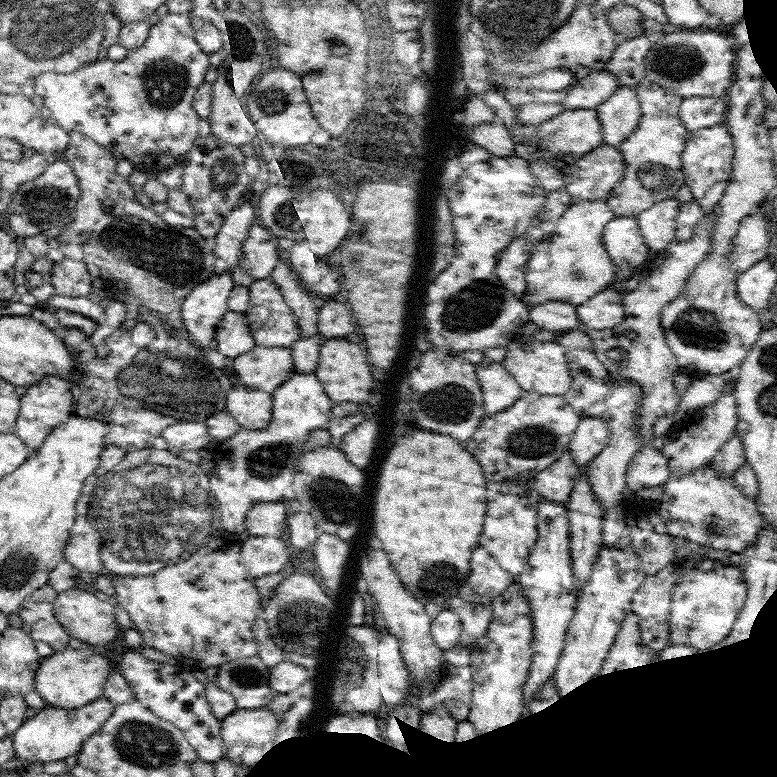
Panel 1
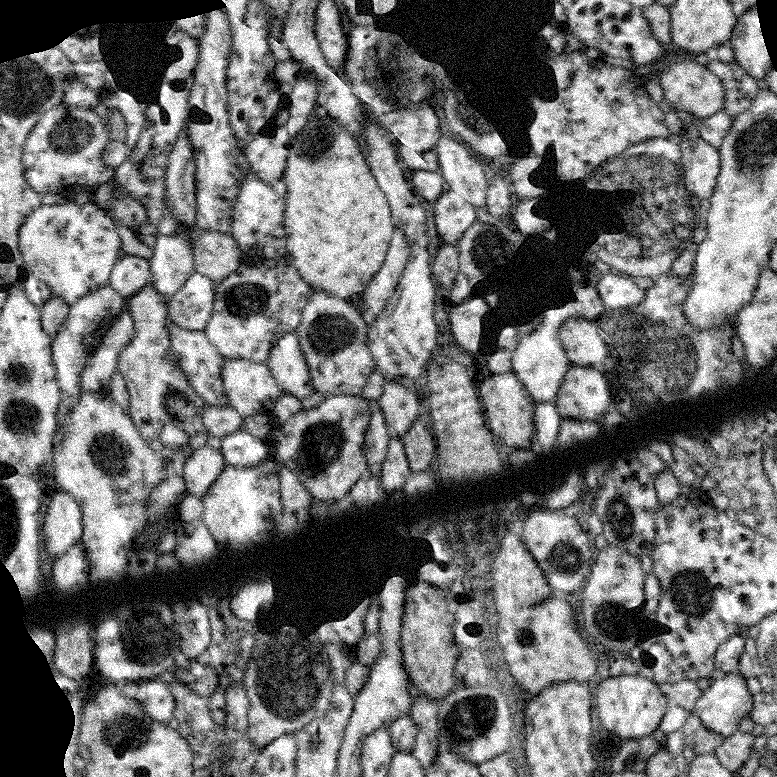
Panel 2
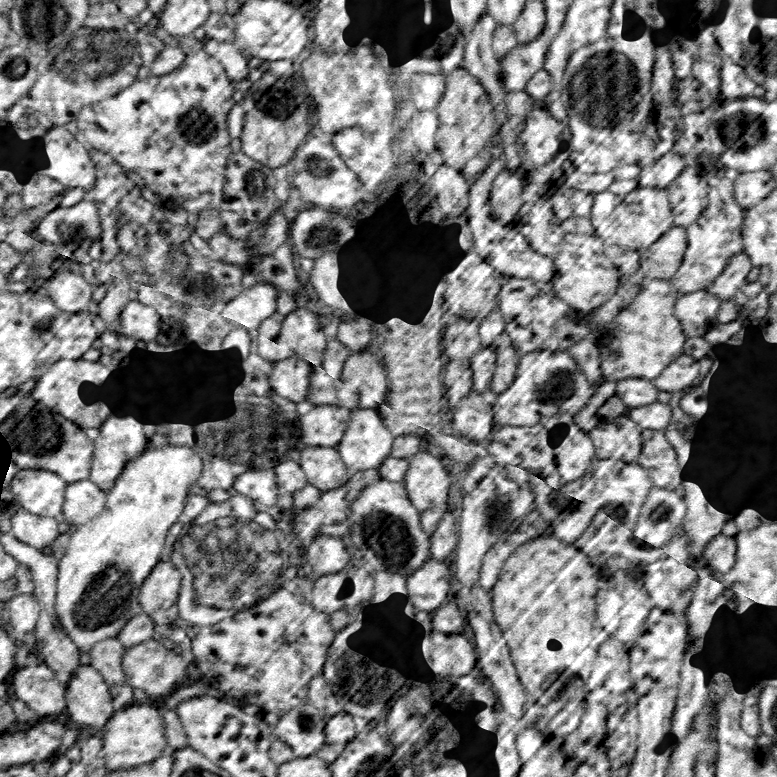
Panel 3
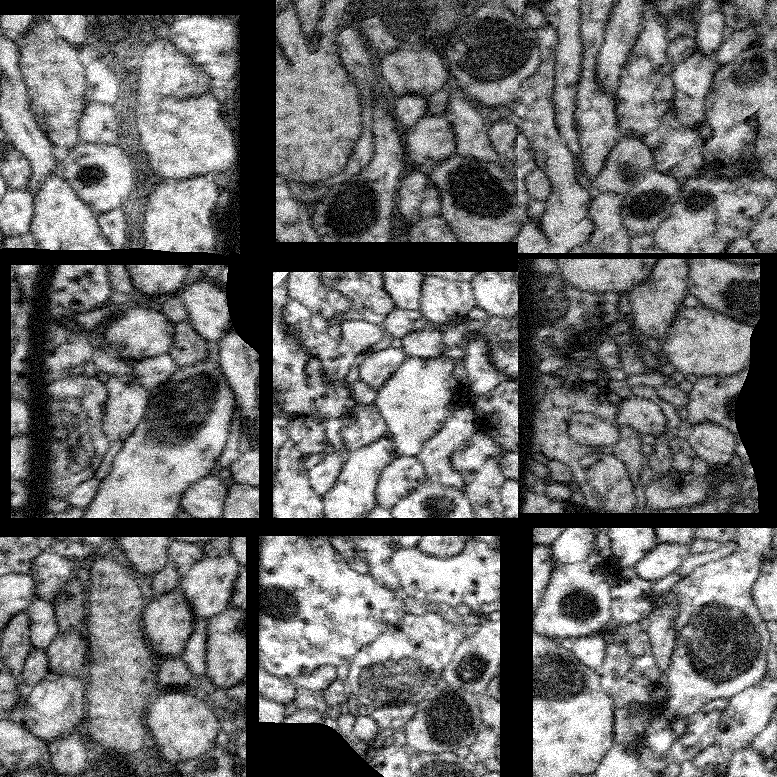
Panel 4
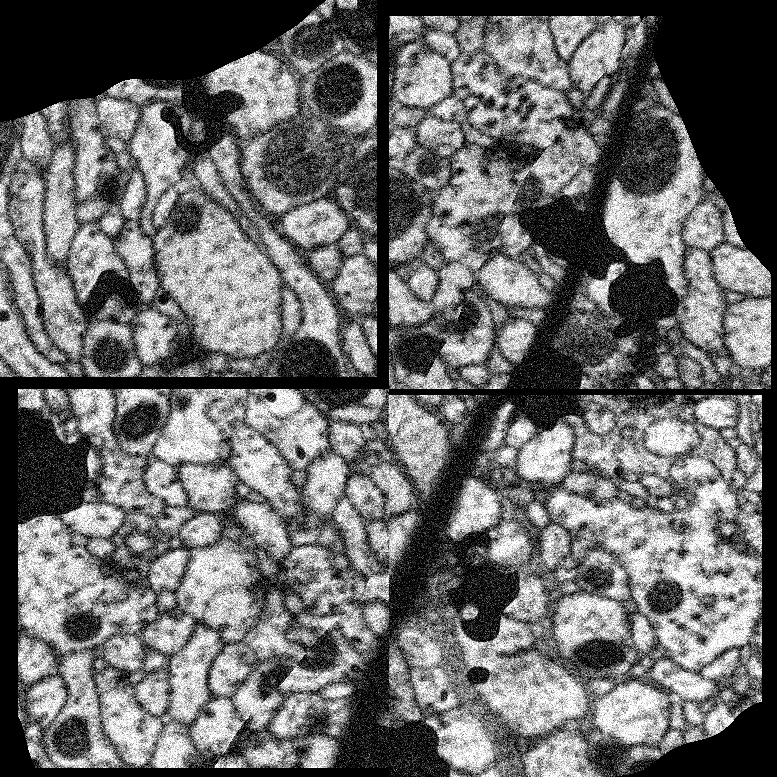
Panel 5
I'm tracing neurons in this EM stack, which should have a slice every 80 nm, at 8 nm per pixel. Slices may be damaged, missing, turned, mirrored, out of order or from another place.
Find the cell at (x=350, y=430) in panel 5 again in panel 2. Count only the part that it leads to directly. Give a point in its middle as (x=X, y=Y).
(x=399, y=407)

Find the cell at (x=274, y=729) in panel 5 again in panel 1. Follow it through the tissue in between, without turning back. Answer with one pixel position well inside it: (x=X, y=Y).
(x=599, y=85)

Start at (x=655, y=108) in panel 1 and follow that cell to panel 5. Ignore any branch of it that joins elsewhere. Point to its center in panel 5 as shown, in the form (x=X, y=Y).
(x=190, y=691)

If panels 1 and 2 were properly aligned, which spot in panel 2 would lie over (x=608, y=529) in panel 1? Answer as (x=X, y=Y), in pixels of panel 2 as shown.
(x=161, y=216)

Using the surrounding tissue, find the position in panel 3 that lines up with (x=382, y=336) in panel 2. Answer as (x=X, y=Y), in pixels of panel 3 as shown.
(x=519, y=489)

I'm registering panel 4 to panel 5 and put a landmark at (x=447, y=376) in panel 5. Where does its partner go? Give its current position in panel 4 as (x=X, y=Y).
(x=166, y=549)

